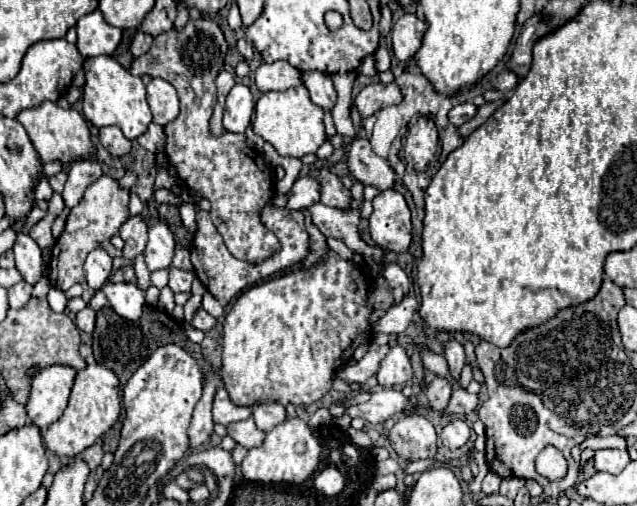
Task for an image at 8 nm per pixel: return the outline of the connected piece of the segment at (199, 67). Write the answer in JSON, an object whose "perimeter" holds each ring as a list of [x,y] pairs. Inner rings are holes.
{"perimeter":[[[201,16],[189,20],[183,30],[171,28],[169,32],[155,36],[149,52],[135,58],[129,72],[135,76],[159,76],[175,86],[181,100],[181,114],[165,126],[165,152],[177,168],[179,178],[211,202],[211,220],[223,236],[229,252],[241,260],[261,262],[277,250],[277,238],[259,218],[261,208],[269,204],[273,196],[273,170],[263,158],[259,164],[259,154],[245,144],[243,134],[226,131],[217,138],[209,132],[211,110],[217,100],[215,78],[223,70],[227,50],[229,46],[219,24],[209,16]]]}

